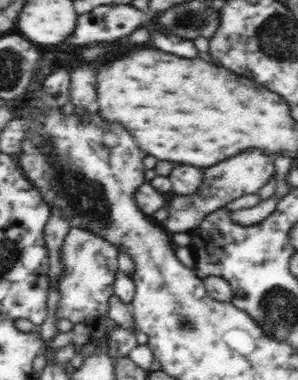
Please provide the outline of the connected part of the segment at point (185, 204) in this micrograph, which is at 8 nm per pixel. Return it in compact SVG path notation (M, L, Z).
M245 151L237 157L231 157L215 167L209 167L202 175L200 184L196 187L195 192L184 195L175 195L169 201L169 219L163 223L163 229L168 233L185 233L189 231L207 212L219 208L229 200L235 201L243 195L258 194L263 185L267 185L267 179L275 172L273 159L263 155L261 151Z

